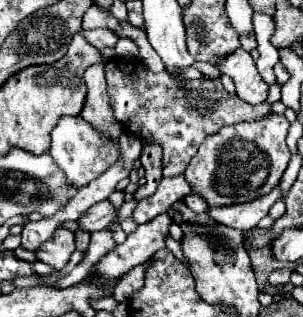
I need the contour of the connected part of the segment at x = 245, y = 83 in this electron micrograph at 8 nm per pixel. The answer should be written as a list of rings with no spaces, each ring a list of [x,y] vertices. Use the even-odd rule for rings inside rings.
[[[238,48],[226,56],[220,56],[216,58],[214,66],[220,70],[220,74],[226,74],[234,80],[240,100],[250,104],[262,104],[266,100],[268,84],[258,74],[252,56],[246,50]]]

